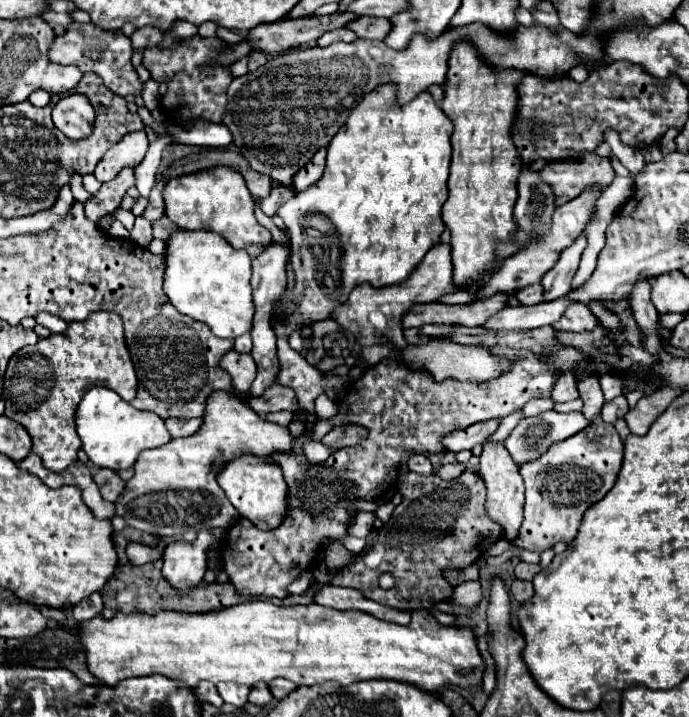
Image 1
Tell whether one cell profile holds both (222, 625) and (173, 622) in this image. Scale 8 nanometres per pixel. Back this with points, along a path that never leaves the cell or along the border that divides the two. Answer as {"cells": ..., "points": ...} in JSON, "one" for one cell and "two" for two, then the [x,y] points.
{"cells":"one","points":[[198,624]]}

